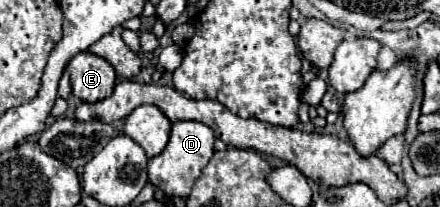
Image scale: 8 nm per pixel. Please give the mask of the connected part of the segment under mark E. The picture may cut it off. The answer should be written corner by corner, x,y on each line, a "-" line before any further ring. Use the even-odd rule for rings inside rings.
79,52
69,62
67,72
71,78
71,94
81,102
99,102
113,92
113,66
91,52

